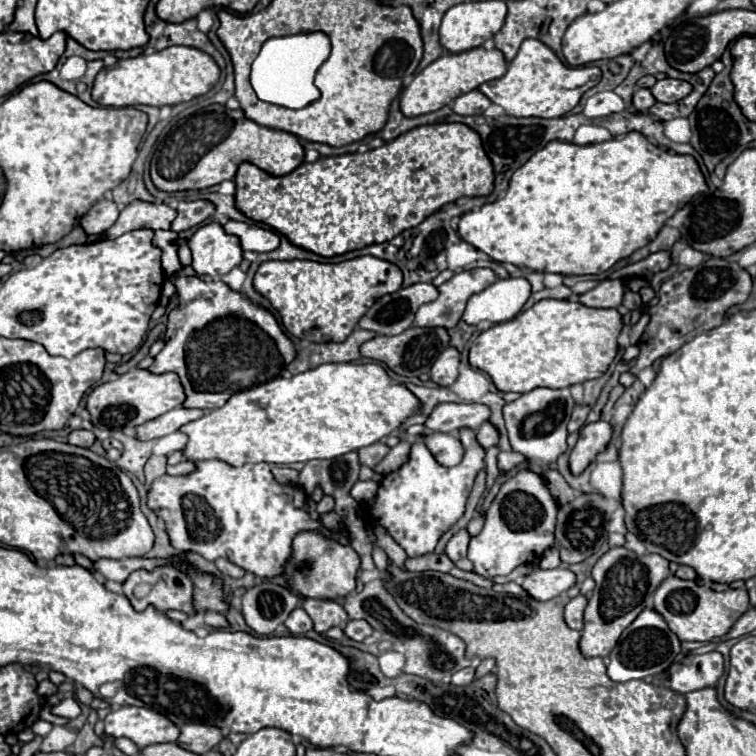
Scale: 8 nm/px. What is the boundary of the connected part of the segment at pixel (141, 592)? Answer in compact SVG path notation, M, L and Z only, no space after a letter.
M173 565L131 573L123 583L123 591L135 611L145 611L153 605L161 613L167 613L169 609L193 613L191 579Z

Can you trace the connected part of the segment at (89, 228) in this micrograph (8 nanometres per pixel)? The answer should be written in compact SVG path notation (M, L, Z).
M101 199L91 207L91 211L85 217L81 217L79 225L87 235L103 235L117 221L117 217L119 217L117 205L113 201Z

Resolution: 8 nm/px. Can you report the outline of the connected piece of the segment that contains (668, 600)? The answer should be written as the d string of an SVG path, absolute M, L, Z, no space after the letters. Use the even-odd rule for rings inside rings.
M671 575L655 591L653 609L661 613L679 641L713 641L723 637L731 625L749 609L749 595L745 589L727 589L719 593L709 585L697 585L695 581L683 581Z

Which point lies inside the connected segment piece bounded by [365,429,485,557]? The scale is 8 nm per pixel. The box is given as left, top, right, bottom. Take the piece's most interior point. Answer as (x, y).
(416, 504)

